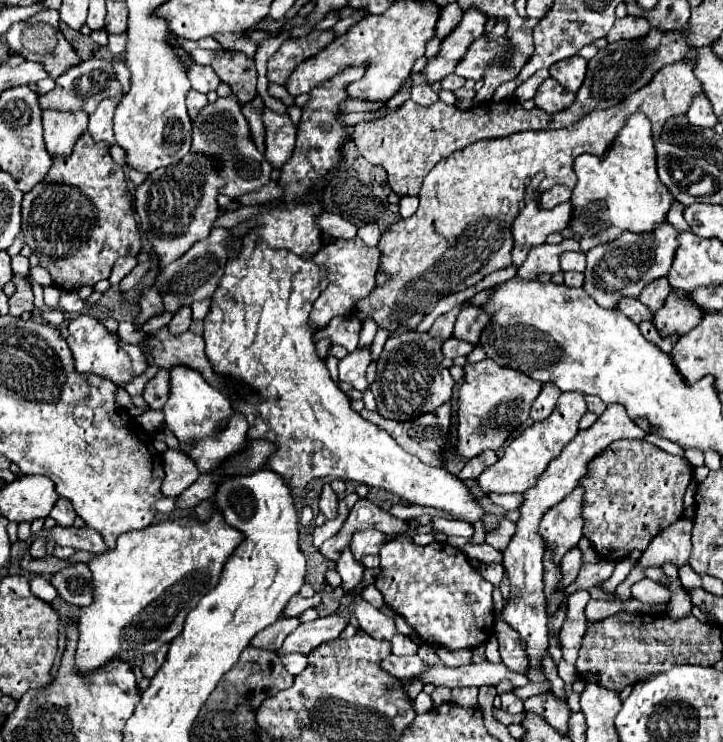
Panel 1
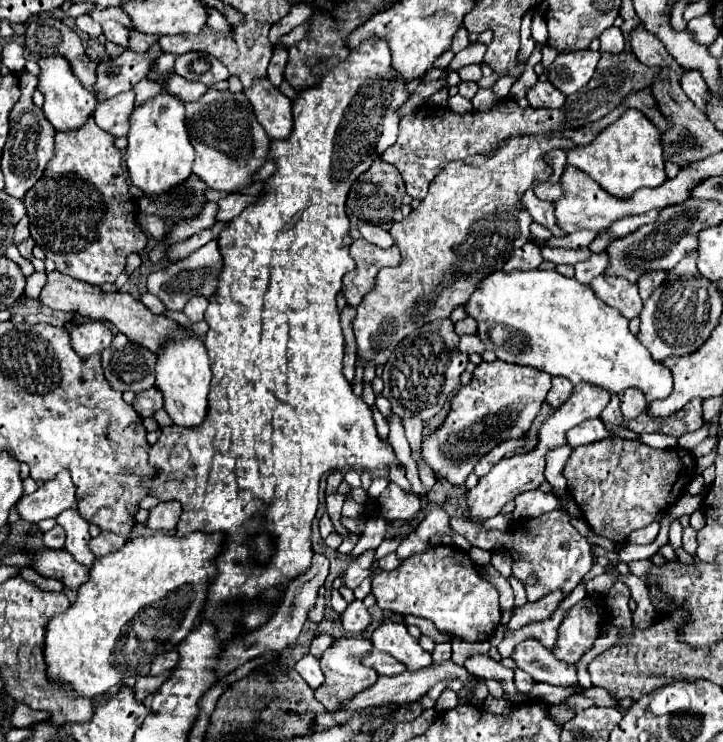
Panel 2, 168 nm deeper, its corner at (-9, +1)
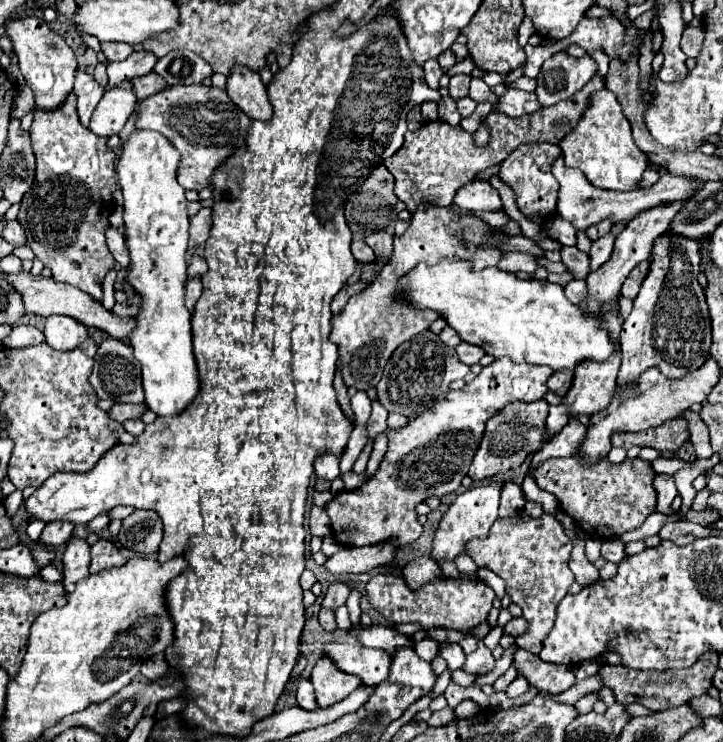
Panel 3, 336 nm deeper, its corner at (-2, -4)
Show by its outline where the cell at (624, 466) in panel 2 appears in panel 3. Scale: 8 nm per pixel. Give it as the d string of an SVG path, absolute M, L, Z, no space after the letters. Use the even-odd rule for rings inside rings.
M582 457L548 459L536 471L534 479L544 489L558 497L562 511L566 511L576 525L592 539L612 539L626 531L632 531L644 523L644 519L656 511L652 463L640 457L612 463L602 457L598 463L586 463Z

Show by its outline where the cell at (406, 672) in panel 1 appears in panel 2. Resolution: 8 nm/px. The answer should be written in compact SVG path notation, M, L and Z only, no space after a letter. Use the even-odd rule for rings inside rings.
M373 648L369 654L365 654L365 656L361 658L361 662L363 662L365 666L377 670L377 672L383 674L383 676L397 676L397 674L405 672L405 666L403 666L399 660L395 660L393 656L389 656L387 652L381 652L381 650L377 650L377 648Z

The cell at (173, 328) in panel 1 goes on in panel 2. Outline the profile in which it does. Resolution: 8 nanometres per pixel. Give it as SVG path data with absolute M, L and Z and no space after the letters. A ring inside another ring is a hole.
M195 296L195 298L191 298L191 300L187 302L187 306L185 306L183 312L187 314L187 318L189 318L191 322L199 322L199 320L203 320L205 308L207 308L207 298Z

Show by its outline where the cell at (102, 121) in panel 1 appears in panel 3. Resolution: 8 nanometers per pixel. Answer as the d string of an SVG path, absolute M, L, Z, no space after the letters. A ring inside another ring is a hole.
M108 89L104 97L100 99L98 107L92 113L90 119L90 131L100 137L112 137L118 135L126 123L126 119L136 109L136 95L128 89Z

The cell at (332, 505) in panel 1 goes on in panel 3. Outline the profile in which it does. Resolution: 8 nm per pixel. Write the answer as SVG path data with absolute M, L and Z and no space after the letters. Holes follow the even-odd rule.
M322 455L322 457L318 457L318 461L314 463L316 477L318 477L318 479L326 479L326 481L334 481L336 477L340 477L338 461L340 461L340 459L334 459L332 455Z

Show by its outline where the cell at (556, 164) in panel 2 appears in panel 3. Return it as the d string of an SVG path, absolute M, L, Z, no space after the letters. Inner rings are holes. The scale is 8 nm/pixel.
M520 145L518 149L514 149L514 153L510 153L510 157L506 157L500 165L500 173L498 177L508 183L514 193L516 193L516 203L518 209L526 215L532 217L536 213L540 213L542 217L550 217L554 215L554 205L556 205L556 197L558 197L558 181L552 175L552 163L562 155L562 149L558 145Z

